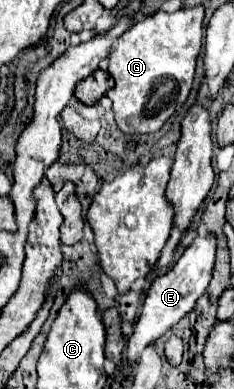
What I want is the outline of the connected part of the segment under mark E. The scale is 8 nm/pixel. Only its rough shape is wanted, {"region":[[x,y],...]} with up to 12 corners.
{"region":[[214,235],[150,285],[126,347],[134,363],[212,279]]}

